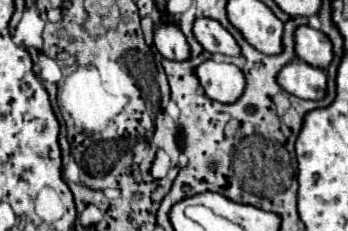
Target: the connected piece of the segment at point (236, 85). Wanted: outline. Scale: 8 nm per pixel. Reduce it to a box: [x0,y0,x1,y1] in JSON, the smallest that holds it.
[195,59,245,103]

